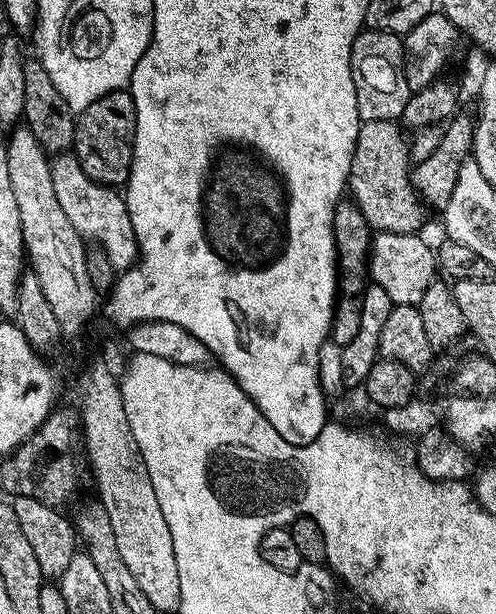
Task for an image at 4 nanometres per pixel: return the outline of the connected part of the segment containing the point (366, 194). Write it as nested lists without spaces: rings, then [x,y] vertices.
[[[362,121],[359,135],[355,139],[355,151],[351,159],[351,171],[347,182],[347,193],[352,204],[367,219],[370,230],[377,233],[417,233],[425,221],[427,209],[419,200],[411,180],[409,142],[402,126],[397,121]]]

